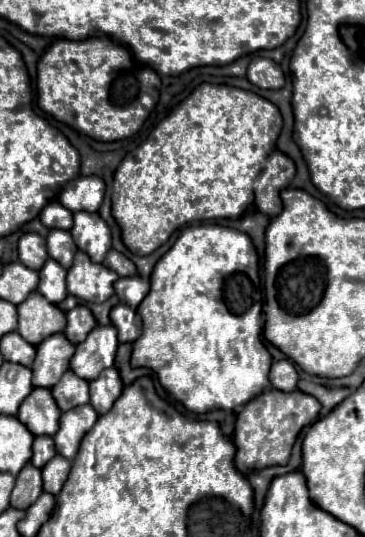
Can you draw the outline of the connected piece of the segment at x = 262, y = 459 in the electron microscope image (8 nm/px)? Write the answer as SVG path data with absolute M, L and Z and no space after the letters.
M273 388L247 402L237 416L233 434L233 442L237 446L235 454L237 470L247 474L251 470L261 470L275 464L287 464L299 432L317 420L319 410L321 410L319 400L311 398L311 394L303 394L301 390L283 394L281 390Z

